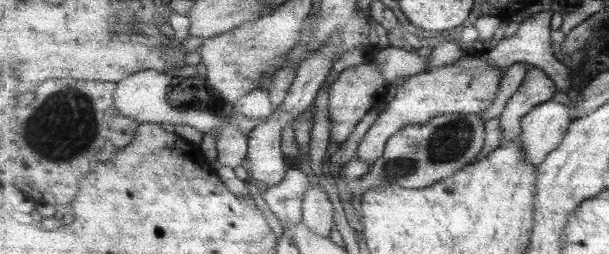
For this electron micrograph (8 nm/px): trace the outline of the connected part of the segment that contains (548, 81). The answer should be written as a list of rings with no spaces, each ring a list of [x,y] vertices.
[[[535,68],[528,72],[525,84],[510,100],[507,110],[499,118],[503,143],[519,139],[524,131],[526,116],[541,104],[550,102],[560,91],[555,79],[543,69]]]

